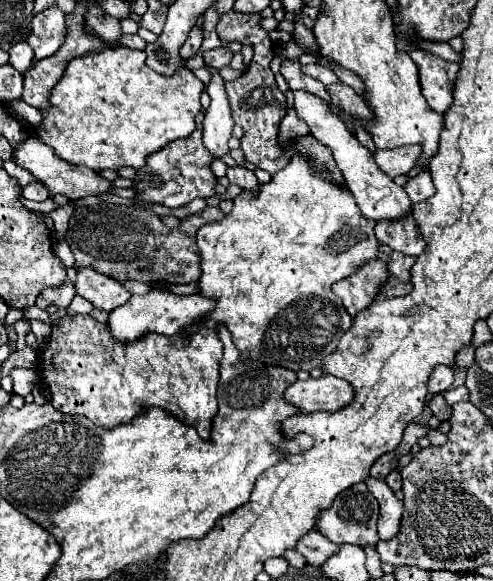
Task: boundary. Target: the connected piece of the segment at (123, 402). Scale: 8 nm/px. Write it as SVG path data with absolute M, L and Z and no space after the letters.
M89 314L63 316L51 324L51 336L47 346L39 352L37 374L41 386L49 390L51 404L63 414L79 414L93 420L97 426L113 428L117 424L129 422L133 416L143 412L147 406L159 406L169 410L181 422L193 426L203 440L209 440L209 430L213 416L217 414L217 380L219 380L219 360L223 356L223 344L215 330L201 328L193 334L159 336L147 334L135 344L115 344L107 324L97 322Z

